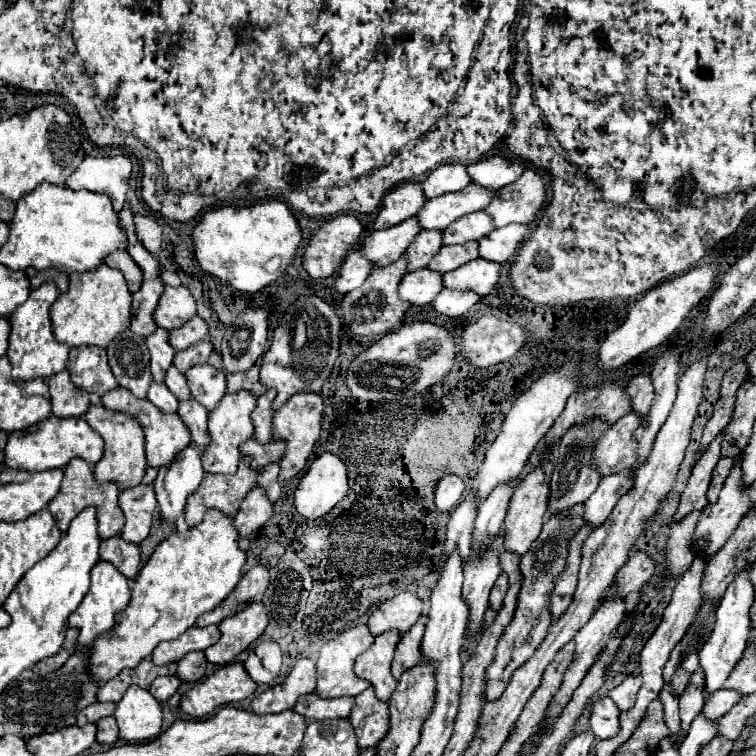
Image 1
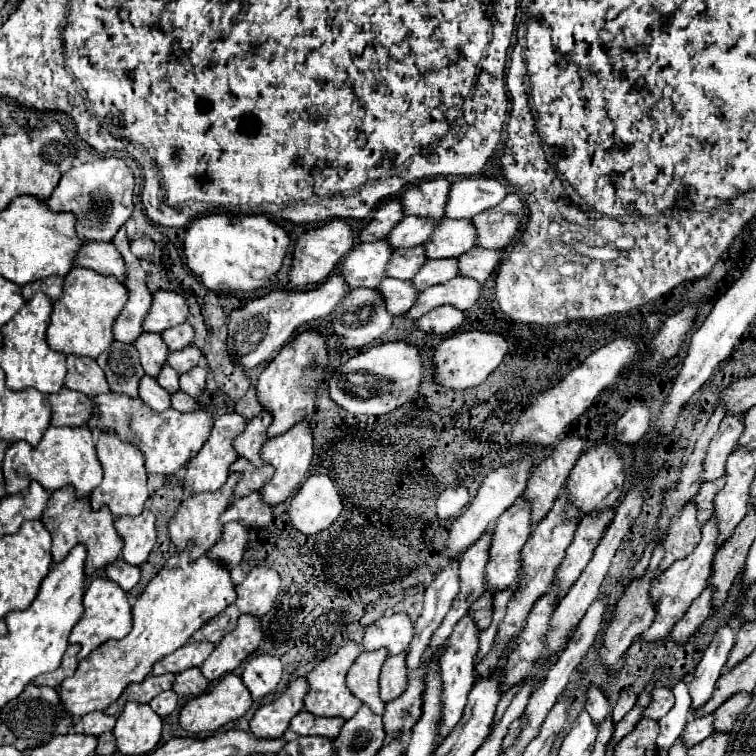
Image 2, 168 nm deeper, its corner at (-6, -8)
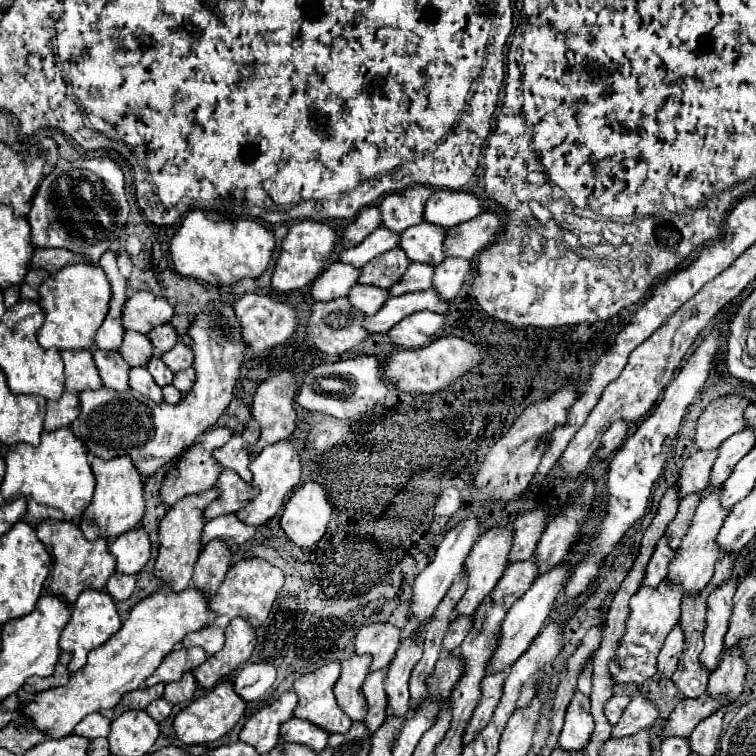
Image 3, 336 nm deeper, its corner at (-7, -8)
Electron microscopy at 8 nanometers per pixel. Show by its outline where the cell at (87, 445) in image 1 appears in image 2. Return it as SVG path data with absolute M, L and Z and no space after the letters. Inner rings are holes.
M50 426L38 446L30 446L26 442L14 442L4 456L4 482L6 482L6 492L8 494L18 494L24 488L28 488L30 480L38 480L44 488L56 490L62 486L74 486L76 494L88 496L100 482L102 482L102 464L98 464L94 452L94 438L92 432L86 426L78 428L56 428ZM16 468L26 470L26 478L18 478Z

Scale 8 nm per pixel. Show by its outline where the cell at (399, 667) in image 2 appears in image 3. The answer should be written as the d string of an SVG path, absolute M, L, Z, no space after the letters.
M377 670L377 672L371 672L367 676L367 680L363 682L363 694L367 700L367 716L365 716L363 724L367 724L367 732L371 732L371 734L385 720L385 708L387 708L387 694L383 690L385 676L387 674L383 670Z

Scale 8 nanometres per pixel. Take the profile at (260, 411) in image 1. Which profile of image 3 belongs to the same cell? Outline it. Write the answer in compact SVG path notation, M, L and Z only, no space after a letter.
M247 428L241 434L233 434L231 440L225 446L217 448L217 452L213 452L211 456L215 456L217 464L221 464L223 468L231 468L233 472L239 474L241 480L245 480L249 484L251 482L251 470L249 470L251 456L245 450L245 446L257 442L257 438L259 438L259 430Z

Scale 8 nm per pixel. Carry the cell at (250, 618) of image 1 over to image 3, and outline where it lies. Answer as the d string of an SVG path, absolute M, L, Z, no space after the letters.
M233 618L225 630L225 646L221 652L209 656L199 668L193 668L197 684L203 688L213 688L219 680L237 670L249 660L255 646L255 630L243 618Z

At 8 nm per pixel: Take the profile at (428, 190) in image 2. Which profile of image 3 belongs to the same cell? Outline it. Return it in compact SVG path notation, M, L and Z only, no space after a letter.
M413 186L401 192L387 194L381 204L381 220L383 226L391 232L403 232L409 226L421 224L423 222L423 206L427 198L431 196L431 188L423 186Z

